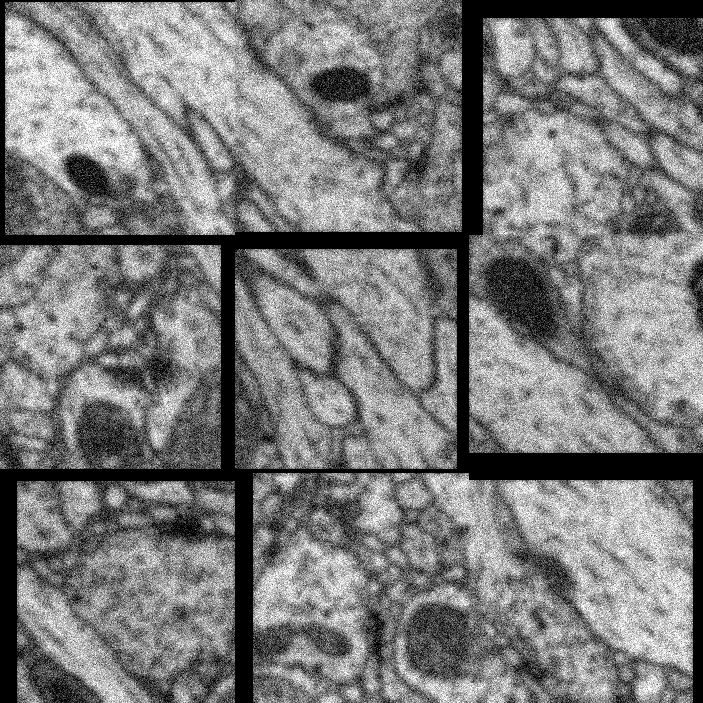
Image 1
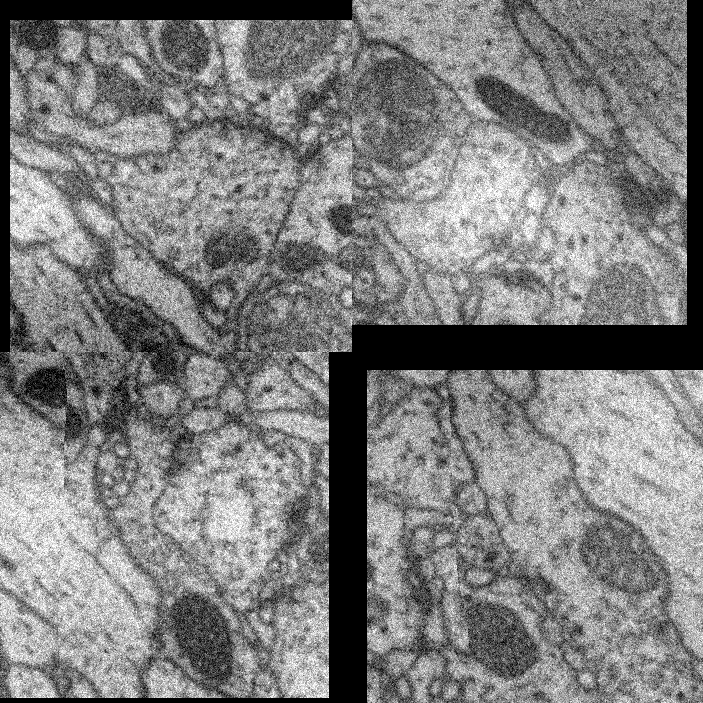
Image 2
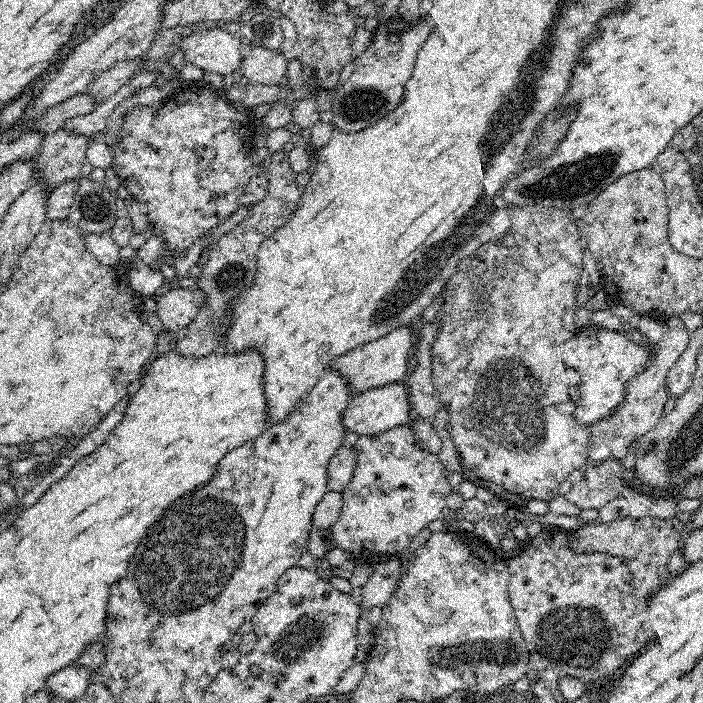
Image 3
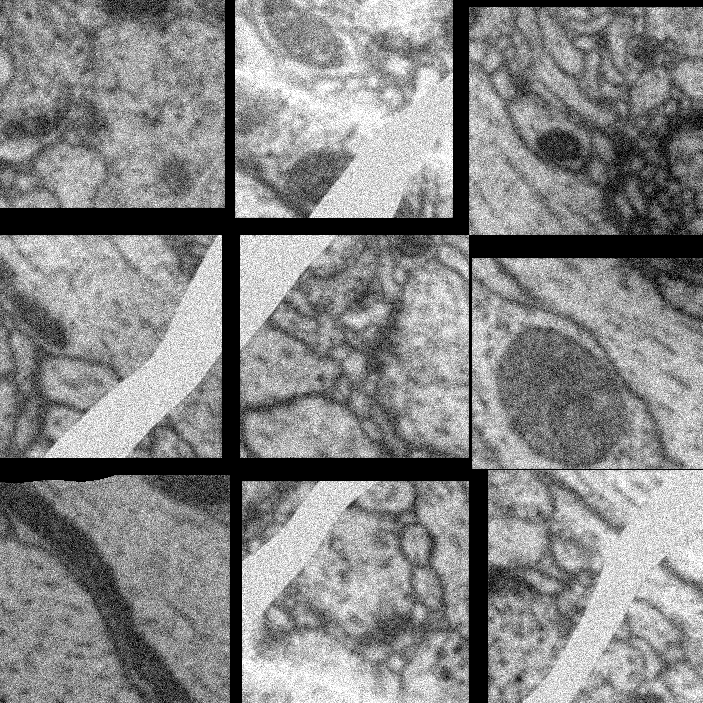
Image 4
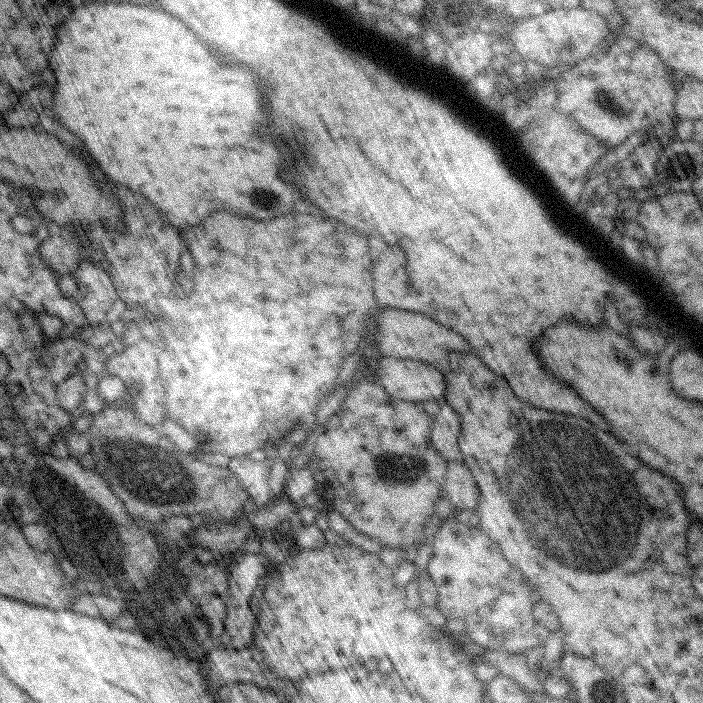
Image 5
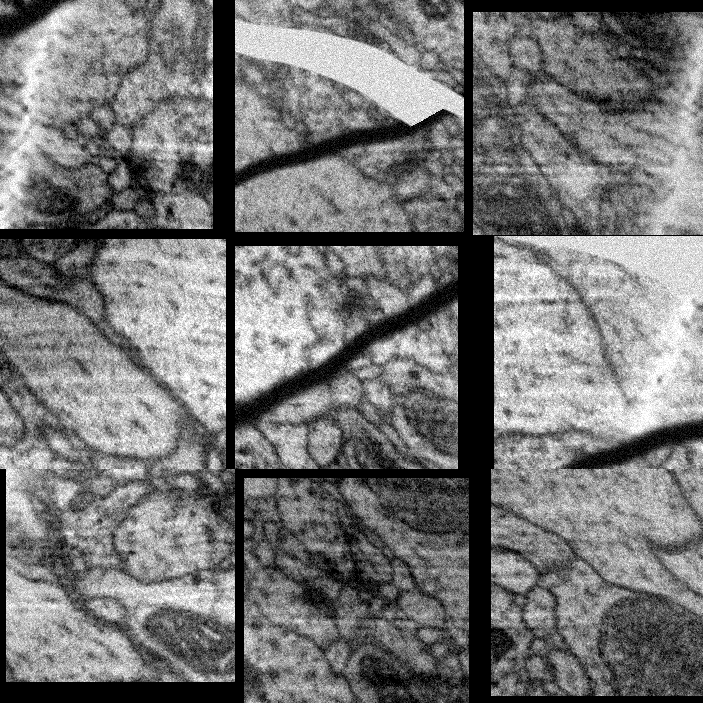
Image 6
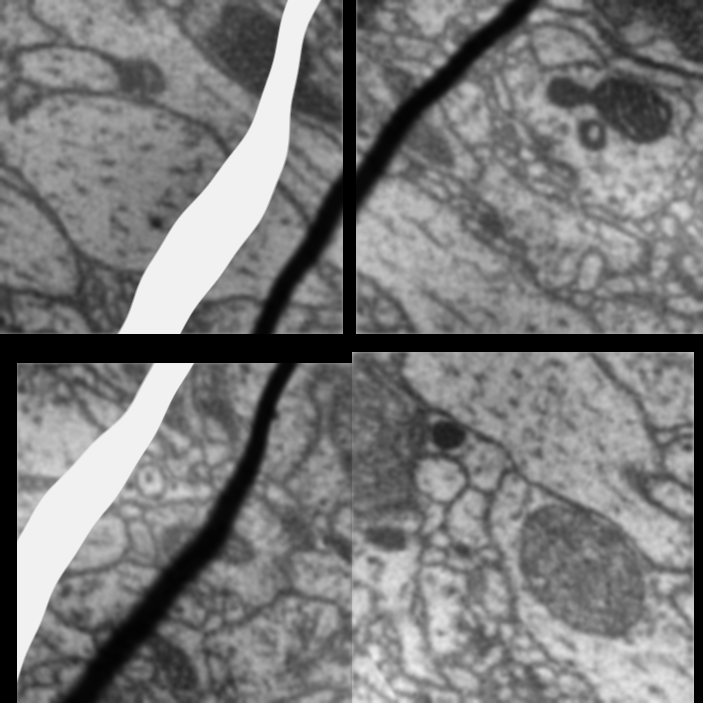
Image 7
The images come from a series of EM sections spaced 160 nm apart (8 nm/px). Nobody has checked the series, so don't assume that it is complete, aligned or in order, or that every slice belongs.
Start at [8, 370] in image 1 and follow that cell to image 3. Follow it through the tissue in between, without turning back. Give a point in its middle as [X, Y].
[647, 394]

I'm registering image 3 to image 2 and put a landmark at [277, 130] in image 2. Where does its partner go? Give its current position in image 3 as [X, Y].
[530, 520]

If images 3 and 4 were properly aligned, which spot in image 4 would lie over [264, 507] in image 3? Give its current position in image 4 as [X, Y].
[482, 356]

